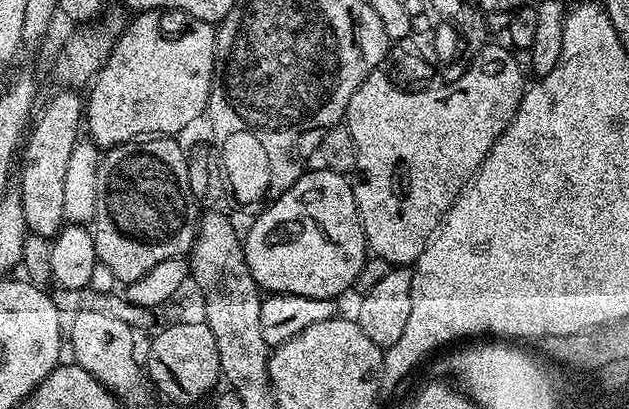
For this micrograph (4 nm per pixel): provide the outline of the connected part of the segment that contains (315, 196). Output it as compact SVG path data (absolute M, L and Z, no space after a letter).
M327 168L311 171L304 171L299 180L289 186L289 190L278 193L264 207L267 209L252 222L247 236L245 232L243 253L260 289L271 294L335 300L346 288L350 289L354 285L357 274L361 274L361 266L367 260L369 249L359 221L352 181Z

